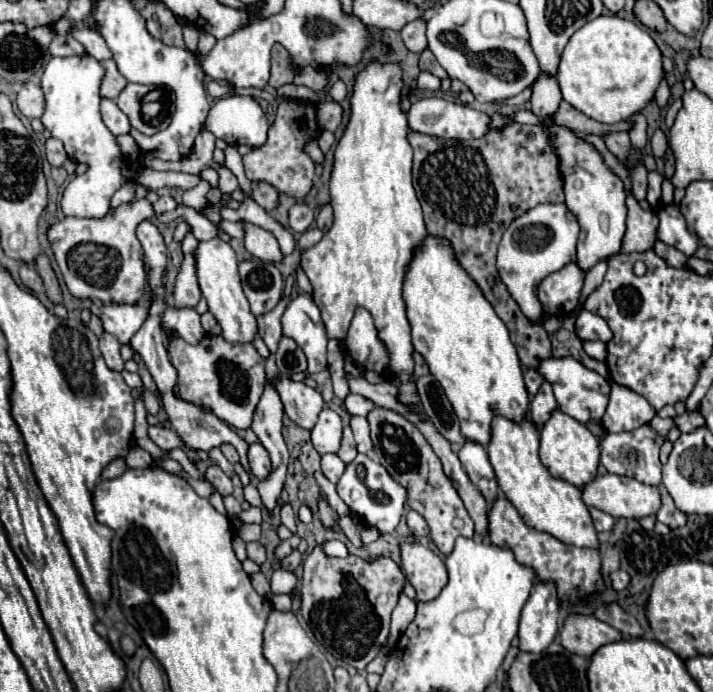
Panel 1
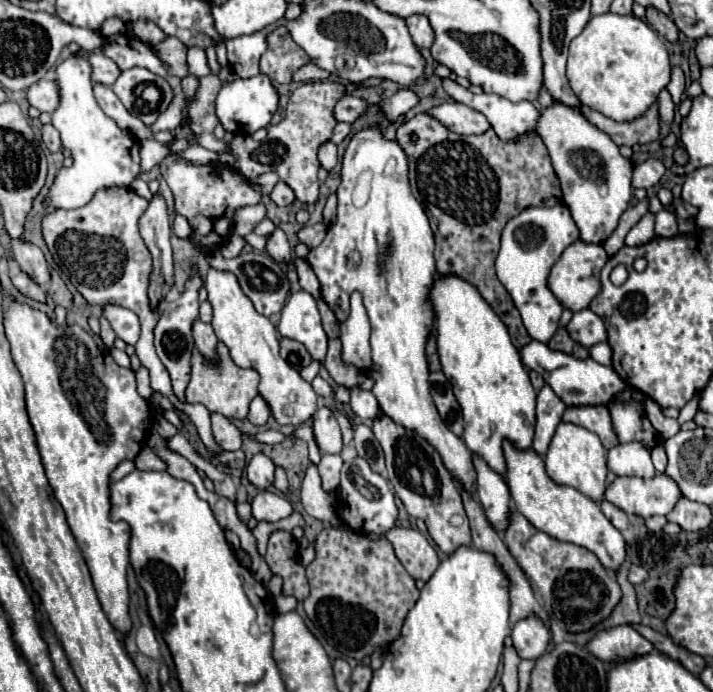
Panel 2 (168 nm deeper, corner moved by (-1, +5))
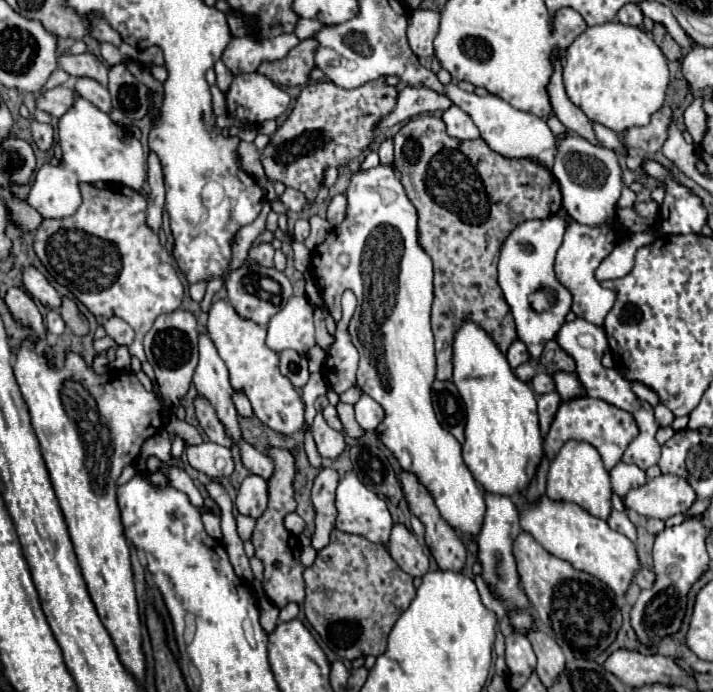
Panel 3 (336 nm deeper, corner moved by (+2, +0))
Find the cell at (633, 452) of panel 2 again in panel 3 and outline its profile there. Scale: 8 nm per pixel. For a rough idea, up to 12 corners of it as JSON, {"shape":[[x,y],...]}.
{"shape":[[619,462],[611,472],[613,492],[625,494],[647,482],[635,464]]}

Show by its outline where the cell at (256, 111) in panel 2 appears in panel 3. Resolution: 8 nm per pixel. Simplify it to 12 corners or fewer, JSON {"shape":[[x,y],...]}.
{"shape":[[259,72],[235,76],[229,114],[253,126],[281,116],[291,96]]}

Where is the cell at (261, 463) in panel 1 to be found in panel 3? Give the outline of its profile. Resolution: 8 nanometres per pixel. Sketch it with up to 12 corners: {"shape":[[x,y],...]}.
{"shape":[[249,474],[237,492],[239,514],[259,518],[267,508],[267,482]]}

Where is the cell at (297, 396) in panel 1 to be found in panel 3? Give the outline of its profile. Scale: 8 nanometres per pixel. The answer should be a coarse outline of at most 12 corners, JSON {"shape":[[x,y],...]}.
{"shape":[[225,300],[207,328],[233,390],[279,434],[303,430],[305,404],[279,372],[265,328]]}

